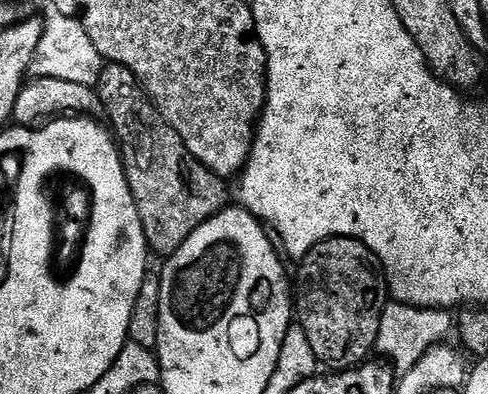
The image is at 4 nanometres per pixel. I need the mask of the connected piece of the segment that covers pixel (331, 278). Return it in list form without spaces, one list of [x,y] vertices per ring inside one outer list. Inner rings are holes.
[[[331,237],[322,243],[318,243],[305,257],[299,258],[300,270],[294,273],[294,317],[306,331],[306,339],[310,339],[310,347],[314,347],[314,355],[321,366],[329,365],[329,370],[343,371],[355,369],[357,365],[365,364],[369,360],[368,352],[372,353],[376,348],[378,339],[379,319],[386,304],[386,282],[383,272],[377,262],[376,256],[355,237]]]

